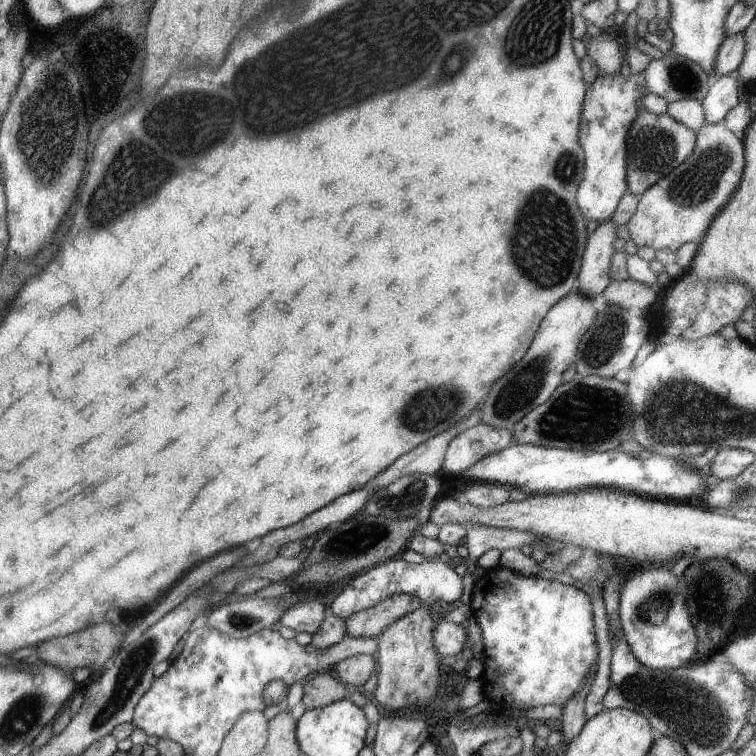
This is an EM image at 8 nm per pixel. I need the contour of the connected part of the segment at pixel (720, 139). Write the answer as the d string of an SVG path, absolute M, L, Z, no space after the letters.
M723 120L706 123L696 134L698 142L691 156L641 194L635 215L626 224L630 239L639 247L677 251L686 242L699 243L715 216L739 188L746 166L743 139L731 131Z

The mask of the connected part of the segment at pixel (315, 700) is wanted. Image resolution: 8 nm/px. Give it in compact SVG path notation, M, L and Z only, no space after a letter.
M331 671L314 674L303 682L300 710L319 709L342 700L350 686L341 683Z

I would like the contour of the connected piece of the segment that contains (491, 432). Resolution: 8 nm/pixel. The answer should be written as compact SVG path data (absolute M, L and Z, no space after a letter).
M476 423L458 433L445 454L442 474L458 476L478 459L500 452L514 444L511 429L501 429L486 423Z

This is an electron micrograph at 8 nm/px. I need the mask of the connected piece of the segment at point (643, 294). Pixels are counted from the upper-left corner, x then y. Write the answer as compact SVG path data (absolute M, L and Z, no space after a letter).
M630 278L625 281L613 280L603 290L603 293L608 305L620 307L622 310L630 310L634 306L638 310L644 310L656 298L652 294L652 288L650 286L636 282Z

